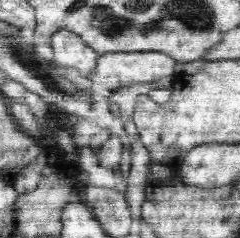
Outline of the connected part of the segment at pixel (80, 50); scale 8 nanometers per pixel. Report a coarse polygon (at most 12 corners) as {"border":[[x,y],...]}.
{"border":[[69,29],[51,36],[53,65],[87,76],[98,54]]}

